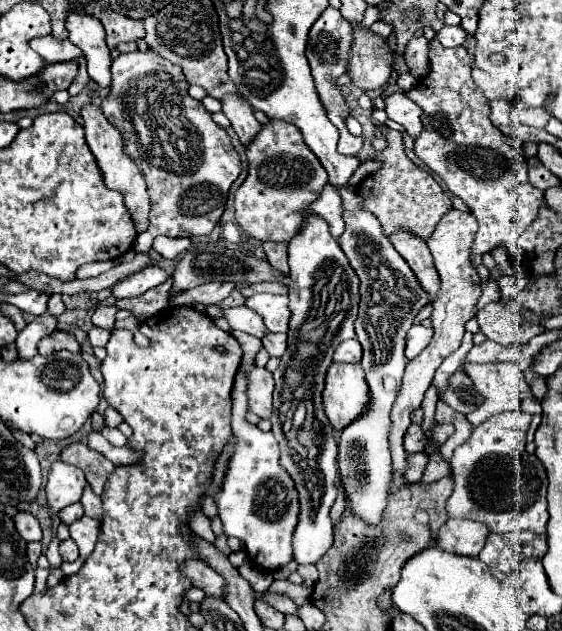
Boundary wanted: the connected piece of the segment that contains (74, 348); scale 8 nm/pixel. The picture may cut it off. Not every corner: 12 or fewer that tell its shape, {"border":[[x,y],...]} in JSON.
{"border":[[55,330],[45,336],[39,354],[81,352],[73,334]]}

